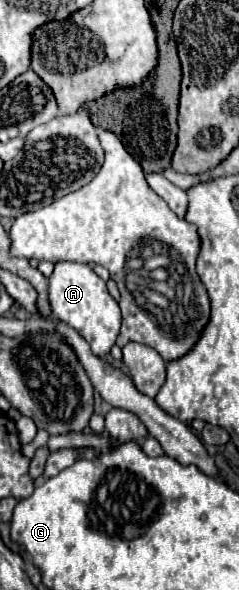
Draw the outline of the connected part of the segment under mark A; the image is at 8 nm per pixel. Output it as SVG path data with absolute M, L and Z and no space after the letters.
M55 263L55 271L49 277L49 303L53 315L73 327L91 347L97 357L109 355L121 327L121 311L117 301L109 295L105 281L89 267L81 263Z

